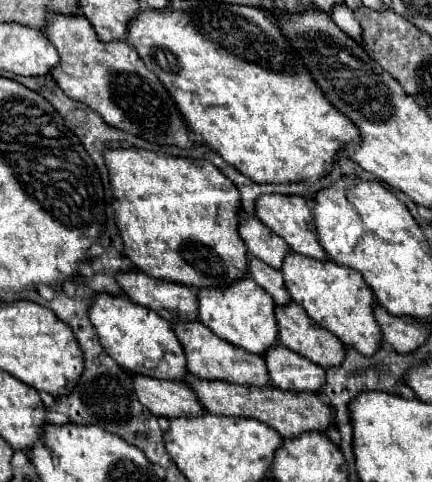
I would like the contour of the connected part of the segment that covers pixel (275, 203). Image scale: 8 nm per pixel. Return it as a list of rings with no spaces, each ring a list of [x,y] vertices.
[[[264,194],[256,200],[256,218],[274,230],[294,252],[300,252],[304,256],[312,256],[316,260],[328,260],[322,246],[316,242],[316,228],[310,216],[308,202],[302,196],[286,196],[286,194]]]

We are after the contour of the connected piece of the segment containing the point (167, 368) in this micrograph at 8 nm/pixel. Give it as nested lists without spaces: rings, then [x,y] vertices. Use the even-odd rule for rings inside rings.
[[[98,294],[88,306],[88,320],[92,322],[104,350],[124,370],[160,380],[182,380],[188,372],[182,346],[172,334],[172,324],[154,310],[130,302],[128,296]]]

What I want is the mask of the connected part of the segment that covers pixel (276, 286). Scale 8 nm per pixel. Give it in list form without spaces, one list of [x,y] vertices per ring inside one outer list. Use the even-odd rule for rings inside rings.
[[[248,256],[248,274],[258,282],[258,286],[262,286],[274,298],[276,304],[284,306],[290,302],[290,294],[284,288],[280,270],[264,264],[262,260],[258,260],[254,256]]]

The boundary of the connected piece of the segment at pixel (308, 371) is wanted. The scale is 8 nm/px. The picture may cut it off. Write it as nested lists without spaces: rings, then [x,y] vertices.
[[[276,344],[262,354],[270,382],[282,390],[294,392],[316,392],[324,384],[322,366],[310,362],[308,358]]]

